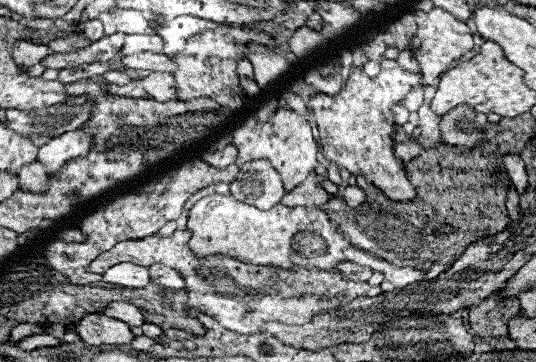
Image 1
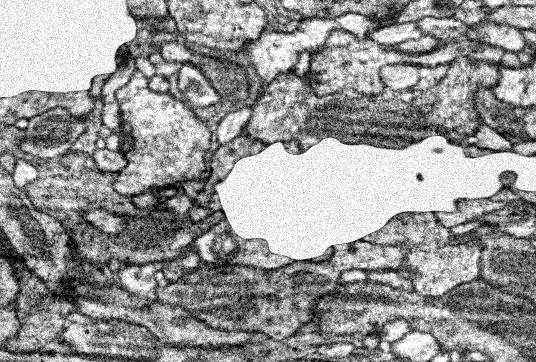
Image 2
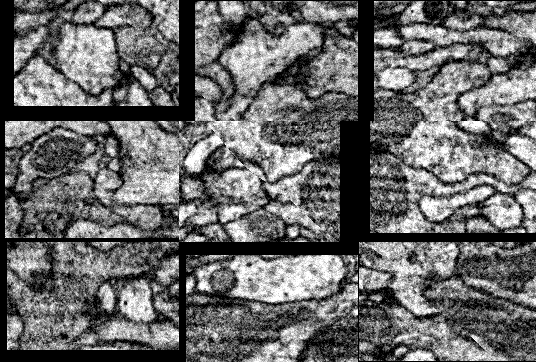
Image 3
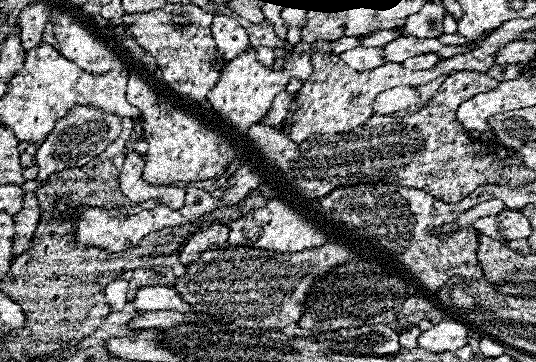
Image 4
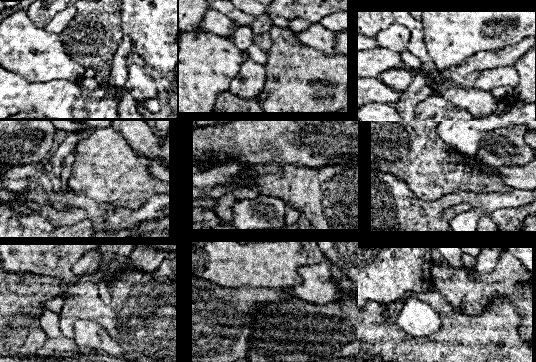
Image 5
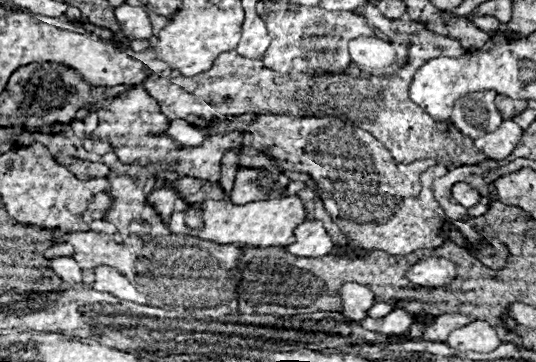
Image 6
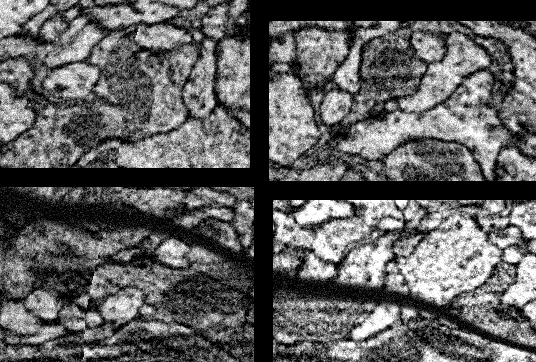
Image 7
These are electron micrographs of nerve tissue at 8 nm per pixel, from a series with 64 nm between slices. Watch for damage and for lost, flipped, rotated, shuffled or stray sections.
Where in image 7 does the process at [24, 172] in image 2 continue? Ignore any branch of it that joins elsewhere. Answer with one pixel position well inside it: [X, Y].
[434, 170]

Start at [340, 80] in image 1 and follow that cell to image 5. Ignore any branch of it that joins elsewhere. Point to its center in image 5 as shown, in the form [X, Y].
[142, 87]

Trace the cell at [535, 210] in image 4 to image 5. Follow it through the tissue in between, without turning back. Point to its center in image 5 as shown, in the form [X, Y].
[510, 221]

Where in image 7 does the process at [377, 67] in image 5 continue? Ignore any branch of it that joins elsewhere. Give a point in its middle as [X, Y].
[119, 17]

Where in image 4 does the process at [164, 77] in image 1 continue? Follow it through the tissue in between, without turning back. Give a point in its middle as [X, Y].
[393, 100]

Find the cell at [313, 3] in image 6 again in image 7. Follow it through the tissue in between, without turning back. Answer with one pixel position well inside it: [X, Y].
[164, 37]

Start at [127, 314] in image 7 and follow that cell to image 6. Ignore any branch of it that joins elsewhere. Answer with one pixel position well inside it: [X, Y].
[358, 299]

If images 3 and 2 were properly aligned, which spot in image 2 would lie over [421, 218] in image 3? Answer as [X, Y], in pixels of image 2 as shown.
[437, 221]

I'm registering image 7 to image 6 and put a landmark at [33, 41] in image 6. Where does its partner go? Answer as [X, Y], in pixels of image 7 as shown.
[452, 124]

